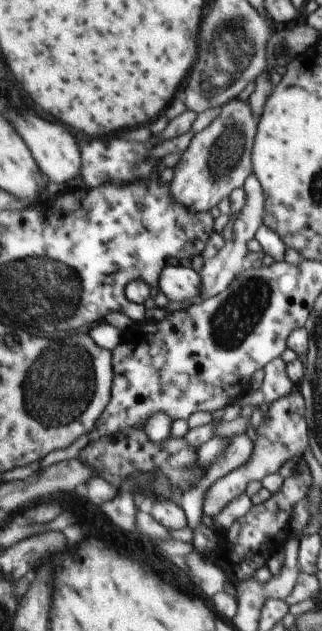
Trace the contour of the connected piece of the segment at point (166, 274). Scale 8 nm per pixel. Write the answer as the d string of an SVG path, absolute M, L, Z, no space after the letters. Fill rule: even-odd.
M170 263L161 272L159 287L169 300L191 304L201 293L201 274L193 267Z

